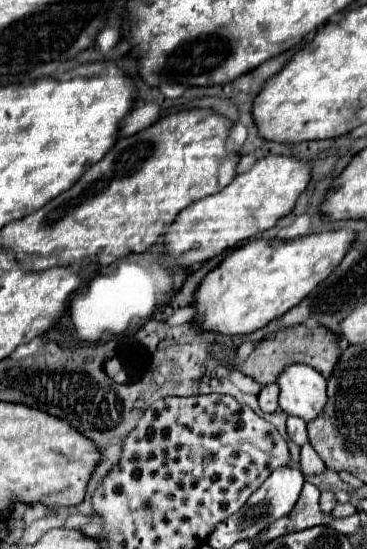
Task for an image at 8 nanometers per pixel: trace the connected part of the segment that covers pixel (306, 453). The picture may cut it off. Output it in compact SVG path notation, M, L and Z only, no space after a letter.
M309 442L301 448L301 468L303 468L303 474L307 474L307 476L325 472L323 460L319 458L319 454L315 452L315 448Z

